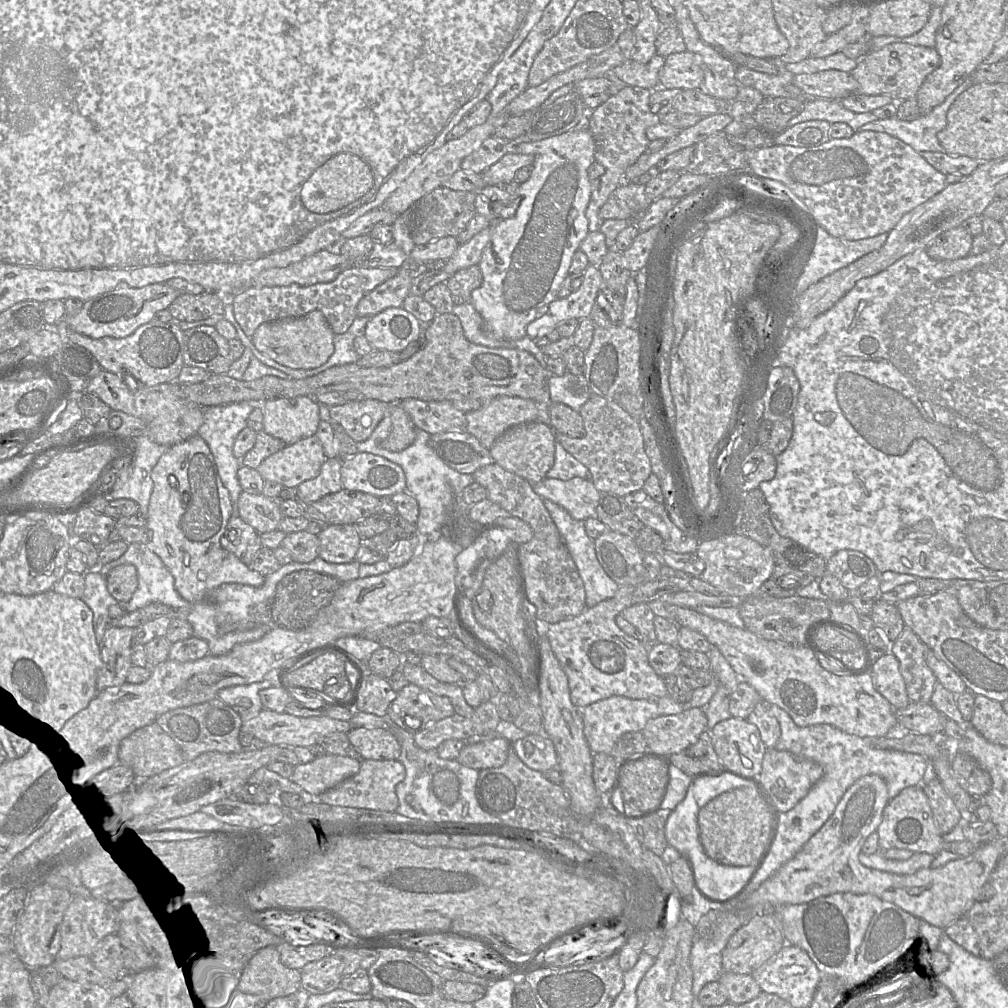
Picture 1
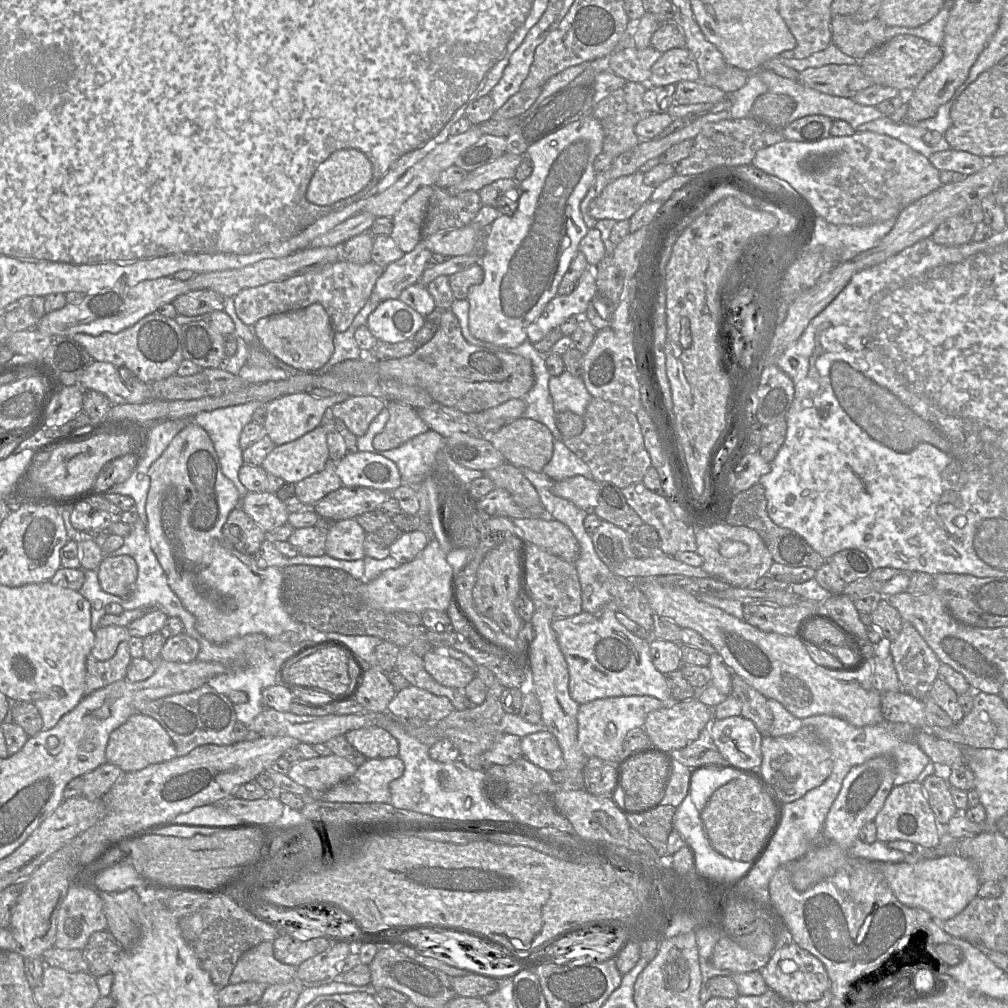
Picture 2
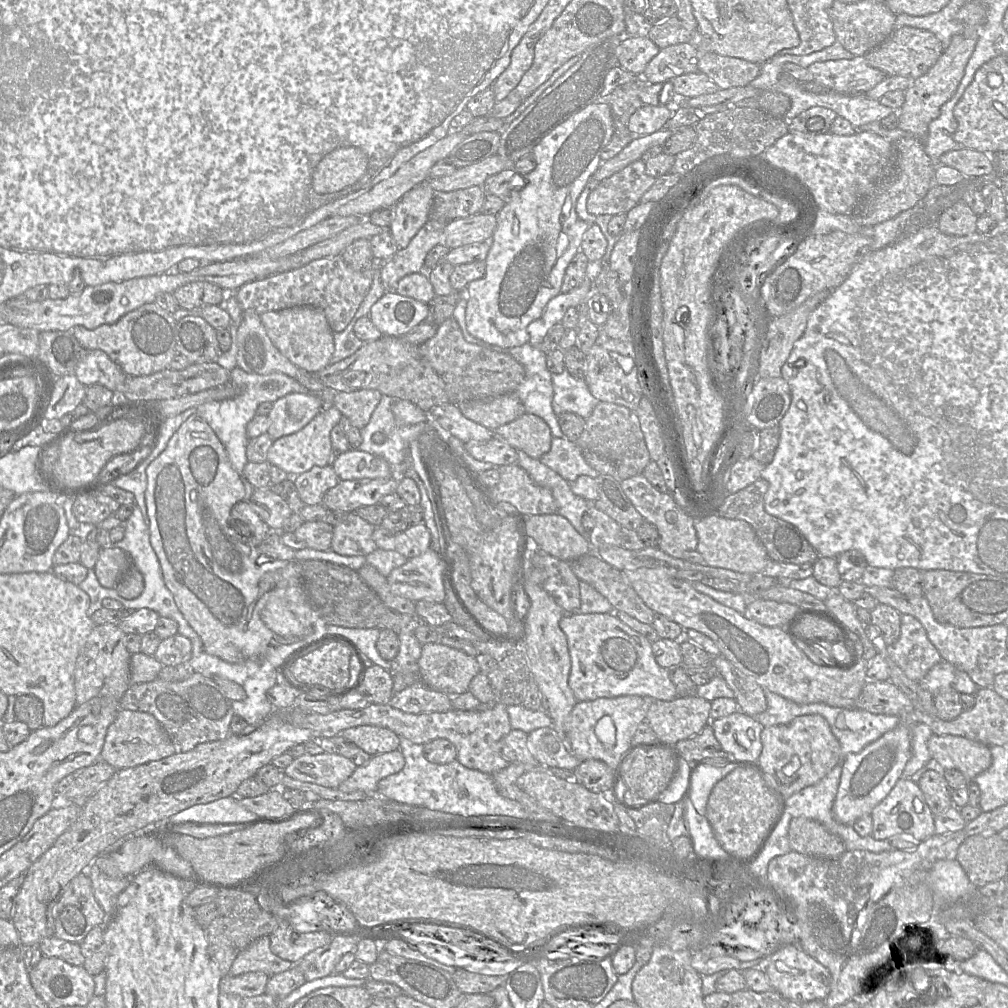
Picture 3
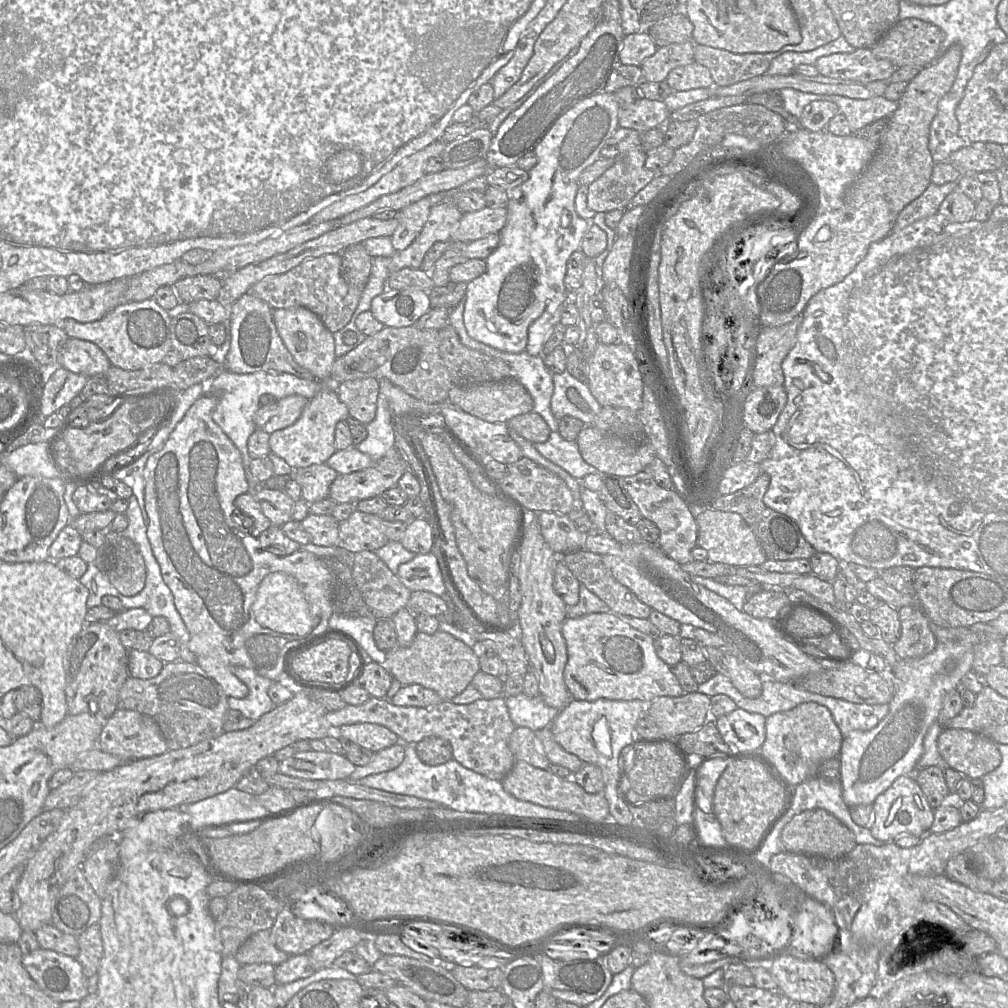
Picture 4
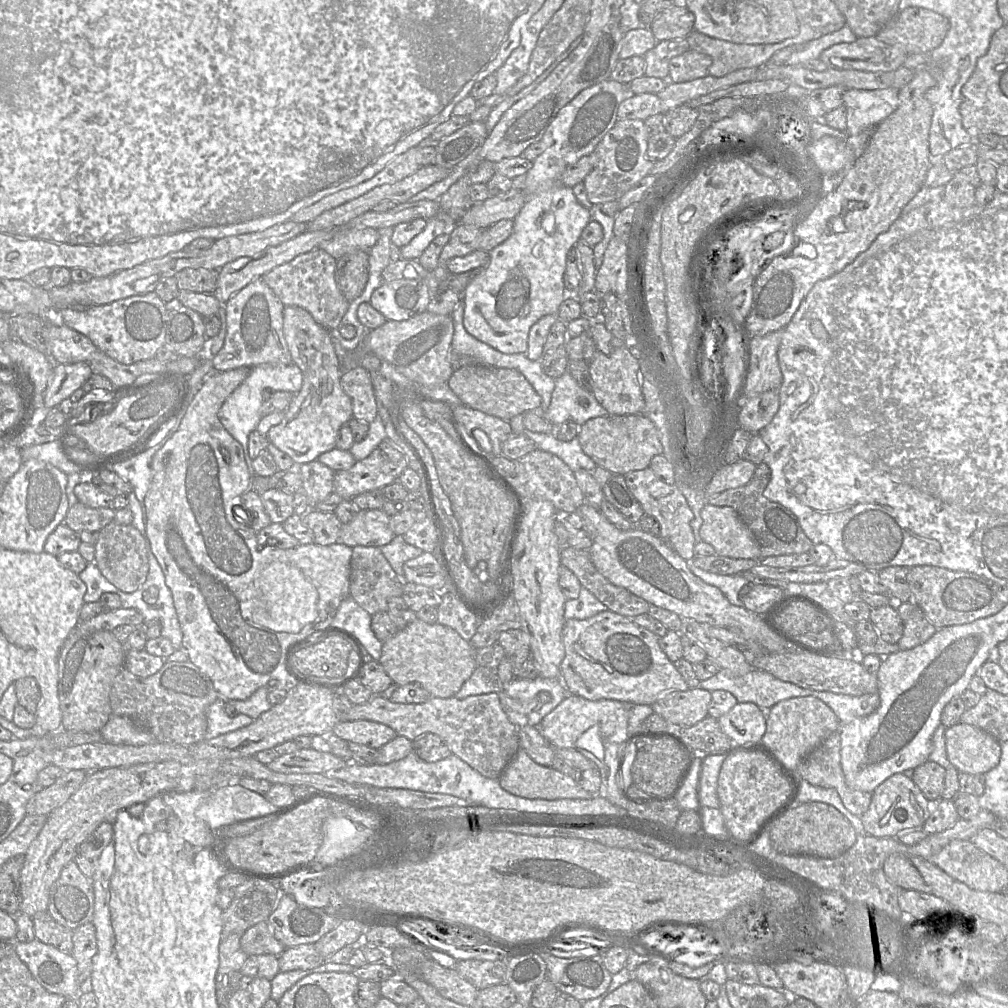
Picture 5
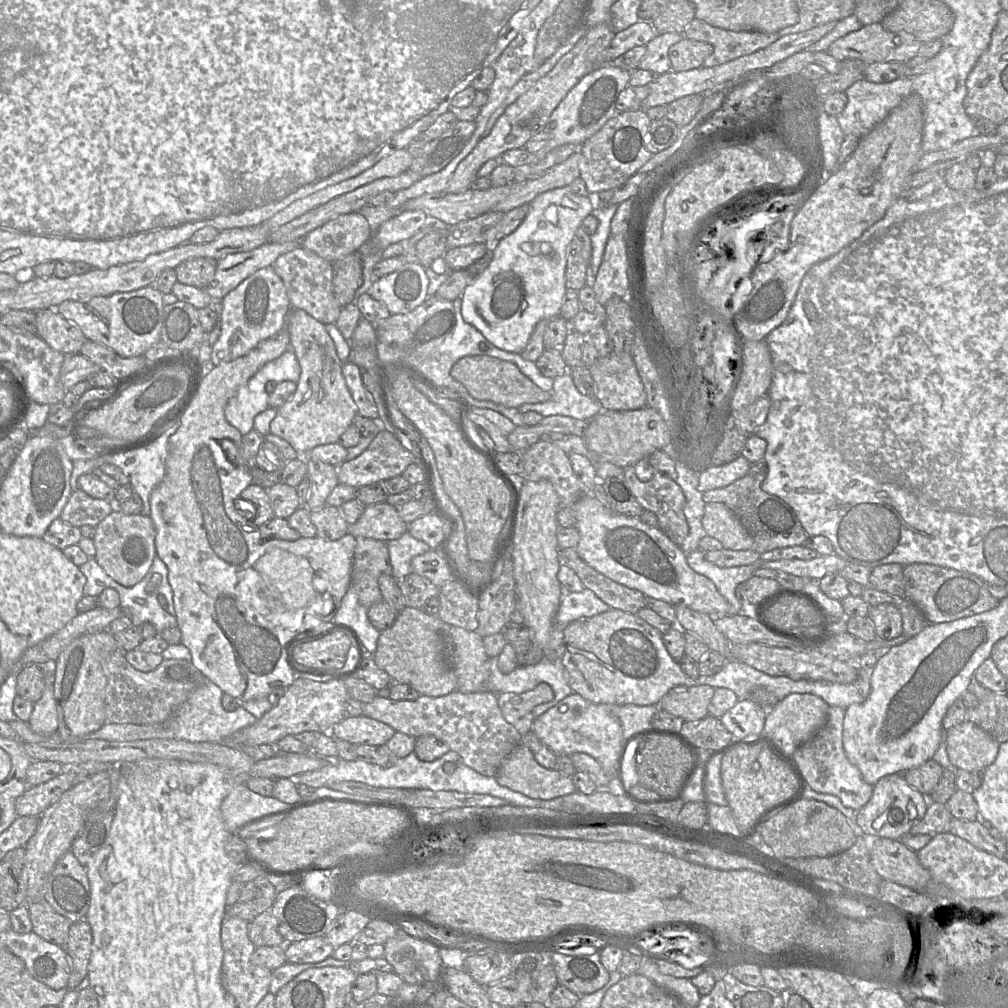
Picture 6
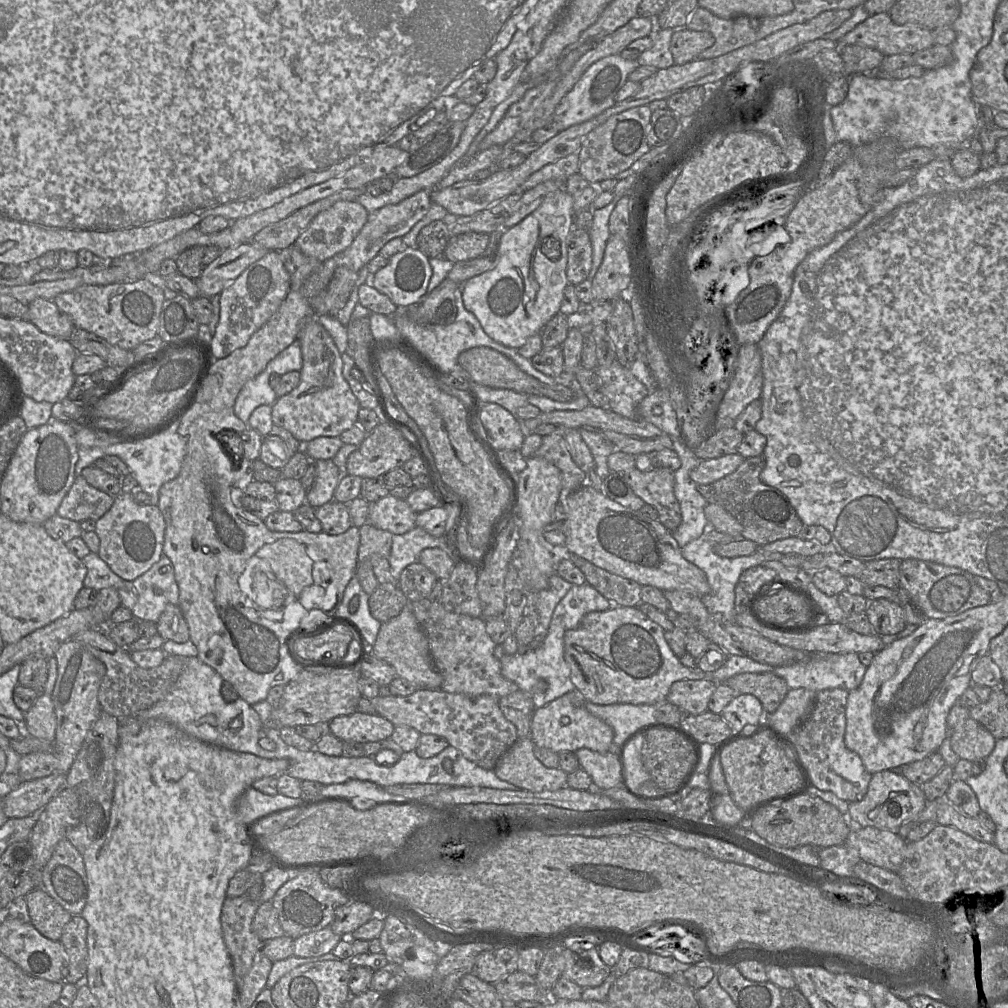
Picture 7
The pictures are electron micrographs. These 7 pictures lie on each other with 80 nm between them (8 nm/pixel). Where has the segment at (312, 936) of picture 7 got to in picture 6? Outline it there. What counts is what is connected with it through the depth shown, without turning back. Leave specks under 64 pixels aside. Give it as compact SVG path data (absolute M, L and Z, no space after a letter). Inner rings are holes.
M324 936L299 940L285 944L286 962L290 963L316 963L330 957L334 947L328 943Z

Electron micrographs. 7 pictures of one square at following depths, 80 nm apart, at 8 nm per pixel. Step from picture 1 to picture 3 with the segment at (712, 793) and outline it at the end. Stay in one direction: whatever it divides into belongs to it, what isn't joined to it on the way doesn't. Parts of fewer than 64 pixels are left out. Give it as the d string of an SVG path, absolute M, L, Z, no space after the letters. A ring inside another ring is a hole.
M730 761L722 766L707 763L692 764L687 797L696 811L705 816L710 793L715 784L739 766L739 762Z

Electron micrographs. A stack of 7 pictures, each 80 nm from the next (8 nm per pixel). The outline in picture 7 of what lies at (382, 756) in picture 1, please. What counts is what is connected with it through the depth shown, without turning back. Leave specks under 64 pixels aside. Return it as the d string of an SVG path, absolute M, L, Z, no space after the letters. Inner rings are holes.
M358 711L334 717L326 724L326 731L341 741L352 740L361 743L389 738L393 730L394 725L386 718Z

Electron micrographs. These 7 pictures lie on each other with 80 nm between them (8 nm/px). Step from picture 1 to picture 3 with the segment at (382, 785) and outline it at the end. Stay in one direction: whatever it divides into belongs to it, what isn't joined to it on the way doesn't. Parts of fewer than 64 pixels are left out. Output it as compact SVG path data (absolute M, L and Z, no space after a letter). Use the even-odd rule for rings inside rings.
M400 749L371 756L367 763L357 766L337 788L344 793L363 791L367 796L379 796L378 782L399 772L404 764L405 759Z

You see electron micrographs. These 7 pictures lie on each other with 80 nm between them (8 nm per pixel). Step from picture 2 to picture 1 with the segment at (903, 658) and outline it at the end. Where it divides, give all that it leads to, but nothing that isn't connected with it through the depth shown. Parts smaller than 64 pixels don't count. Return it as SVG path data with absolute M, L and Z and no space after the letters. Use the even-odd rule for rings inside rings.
M908 627L893 642L890 652L897 658L910 702L929 704L936 677L926 663L926 645Z

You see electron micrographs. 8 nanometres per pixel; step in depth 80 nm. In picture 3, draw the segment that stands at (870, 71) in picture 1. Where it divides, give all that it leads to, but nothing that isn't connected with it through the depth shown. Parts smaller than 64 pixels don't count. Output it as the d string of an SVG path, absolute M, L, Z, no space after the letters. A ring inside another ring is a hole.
M904 26L895 29L879 46L864 57L868 65L883 72L886 76L905 76L911 80L925 74L939 59L944 49L940 40L931 32Z

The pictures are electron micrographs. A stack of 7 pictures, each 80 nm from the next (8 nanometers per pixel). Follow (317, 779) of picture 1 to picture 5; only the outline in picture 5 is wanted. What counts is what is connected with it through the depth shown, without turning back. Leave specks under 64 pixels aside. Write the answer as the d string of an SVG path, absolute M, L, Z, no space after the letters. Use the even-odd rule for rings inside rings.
M313 748L297 749L288 754L278 755L267 766L270 770L281 773L331 773L343 768L347 763L331 752L316 751Z

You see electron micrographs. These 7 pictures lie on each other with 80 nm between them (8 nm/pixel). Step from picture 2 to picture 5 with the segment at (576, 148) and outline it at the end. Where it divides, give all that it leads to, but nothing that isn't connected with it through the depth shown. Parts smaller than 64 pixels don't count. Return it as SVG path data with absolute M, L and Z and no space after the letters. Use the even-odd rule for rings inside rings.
M612 79L602 81L579 92L567 105L565 105L558 112L556 117L548 126L542 140L540 141L543 145L543 152L532 162L532 167L528 170L527 173L519 175L512 180L512 187L520 189L525 194L526 201L517 216L514 218L513 230L510 236L504 242L502 242L489 252L489 261L487 265L484 268L478 270L473 275L473 278L468 283L466 289L463 292L463 324L466 331L474 338L505 354L525 353L528 347L528 336L530 328L540 318L548 314L554 314L558 312L561 303L568 295L564 286L564 272L566 269L567 253L571 247L576 245L581 237L583 229L591 220L590 210L582 206L578 202L572 188L564 186L562 184L561 176L568 167L573 166L582 157L588 156L593 152L604 135L614 126L615 122L618 120L617 115L620 103L626 98L631 97L633 94L634 93L629 89L628 85L614 81Z

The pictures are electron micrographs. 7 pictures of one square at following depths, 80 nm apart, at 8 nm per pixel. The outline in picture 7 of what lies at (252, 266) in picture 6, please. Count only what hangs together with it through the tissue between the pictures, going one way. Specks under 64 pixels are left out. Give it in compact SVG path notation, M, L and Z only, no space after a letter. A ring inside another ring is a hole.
M254 243L240 244L222 250L195 280L200 294L207 298L220 295L246 268L262 258L268 251Z

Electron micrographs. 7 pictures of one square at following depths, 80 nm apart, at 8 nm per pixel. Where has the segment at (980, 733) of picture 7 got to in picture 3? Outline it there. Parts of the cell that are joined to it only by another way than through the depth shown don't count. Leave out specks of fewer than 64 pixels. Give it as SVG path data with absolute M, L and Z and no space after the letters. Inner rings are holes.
M932 735L928 749L944 770L957 769L972 781L992 764L989 746L955 735Z

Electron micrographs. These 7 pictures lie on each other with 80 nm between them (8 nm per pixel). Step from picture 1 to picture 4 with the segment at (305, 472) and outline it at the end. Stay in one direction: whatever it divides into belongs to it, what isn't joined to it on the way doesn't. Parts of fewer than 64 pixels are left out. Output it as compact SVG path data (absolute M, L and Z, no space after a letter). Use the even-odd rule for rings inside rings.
M322 388L315 397L308 401L293 425L270 434L270 452L285 460L293 470L314 464L325 464L336 451L336 425L348 417L350 417L348 408L339 400L337 393L330 388Z

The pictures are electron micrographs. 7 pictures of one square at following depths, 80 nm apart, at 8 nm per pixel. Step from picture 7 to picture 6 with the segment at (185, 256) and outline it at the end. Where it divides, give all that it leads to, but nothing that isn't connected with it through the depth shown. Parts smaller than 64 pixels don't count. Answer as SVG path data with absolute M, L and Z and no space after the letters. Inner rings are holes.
M193 258L176 268L177 281L199 289L205 289L214 279L217 260L213 258Z

